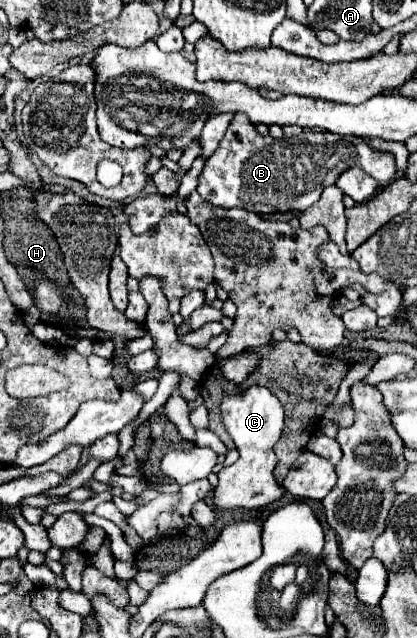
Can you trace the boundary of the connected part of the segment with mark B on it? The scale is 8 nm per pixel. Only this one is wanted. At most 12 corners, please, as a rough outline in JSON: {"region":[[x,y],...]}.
{"region":[[235,114],[199,174],[217,208],[305,210],[359,166],[391,152],[357,136],[257,134]]}

